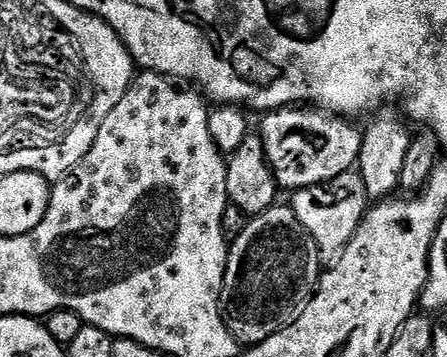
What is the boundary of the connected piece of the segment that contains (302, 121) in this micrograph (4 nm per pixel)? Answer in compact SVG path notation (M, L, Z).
M287 107L276 109L265 114L260 136L264 143L264 151L268 163L274 172L279 190L297 191L311 189L317 185L336 179L336 175L351 172L357 166L360 147L362 146L361 128L357 129L353 120L339 117L338 114L317 107Z

